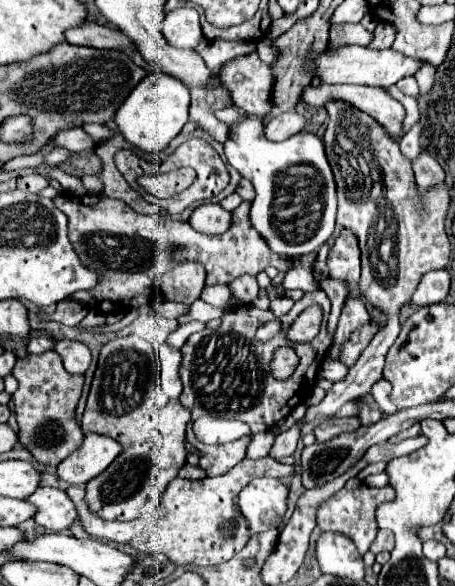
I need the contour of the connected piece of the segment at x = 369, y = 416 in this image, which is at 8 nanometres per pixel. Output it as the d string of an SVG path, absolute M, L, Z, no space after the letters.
M362 398L360 400L354 400L354 404L358 406L358 418L362 422L362 426L370 426L370 424L376 424L380 418L382 418L382 412L380 410L374 410L370 408Z

